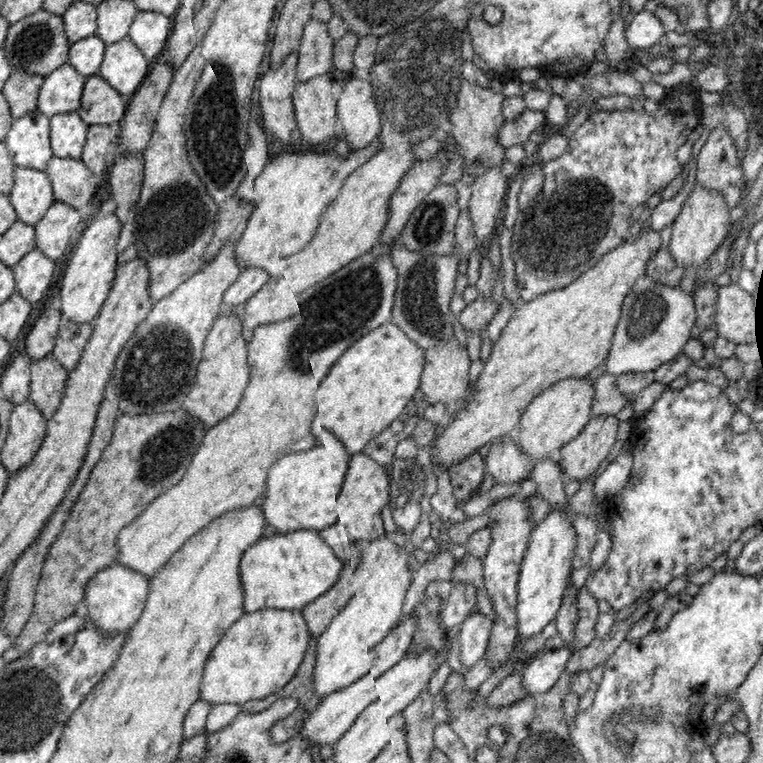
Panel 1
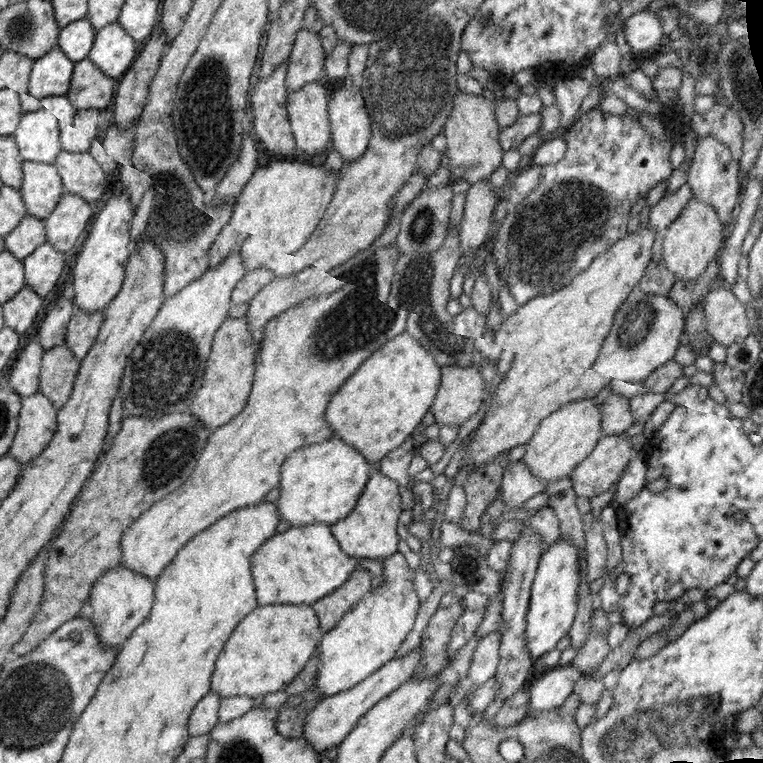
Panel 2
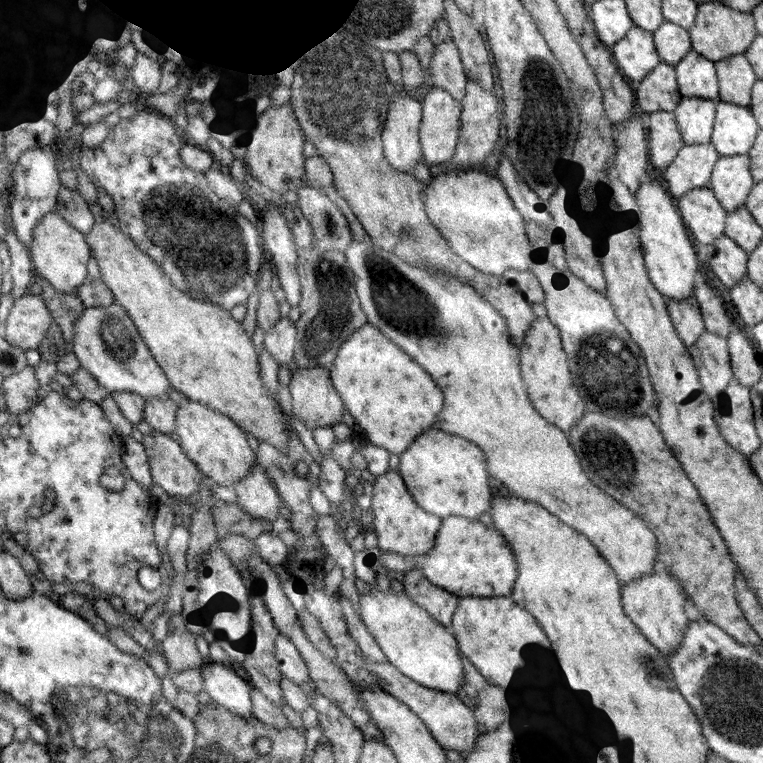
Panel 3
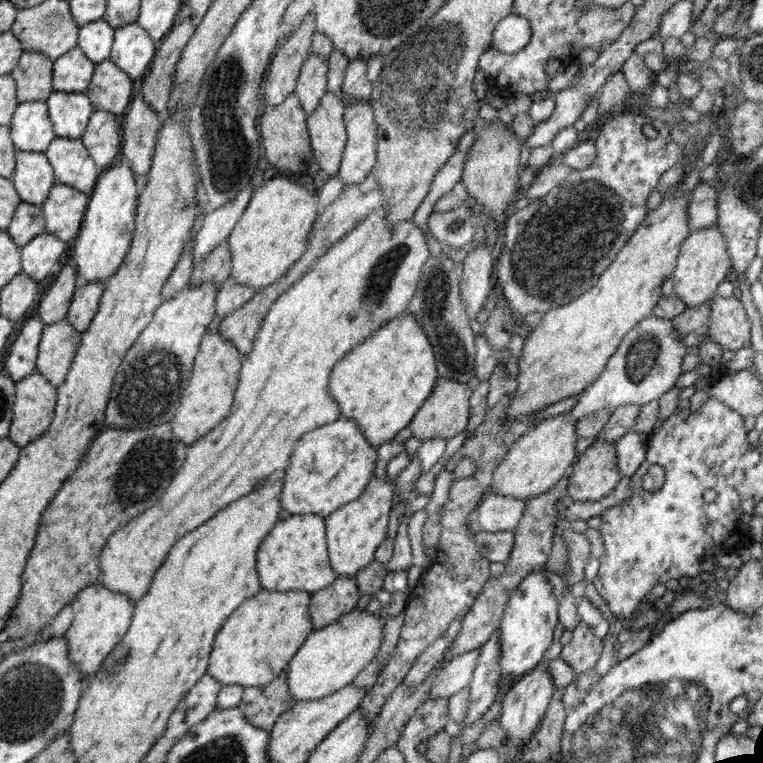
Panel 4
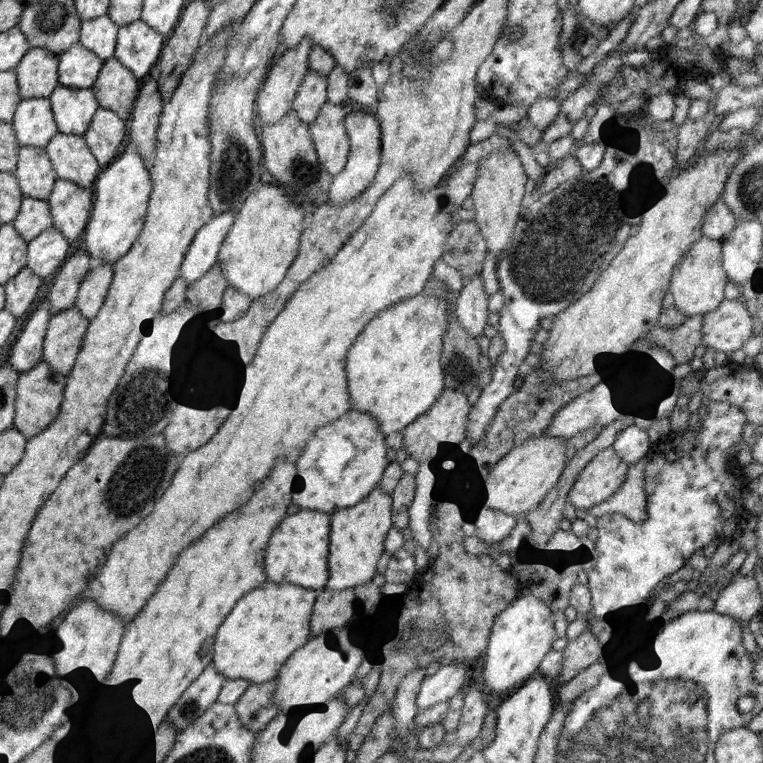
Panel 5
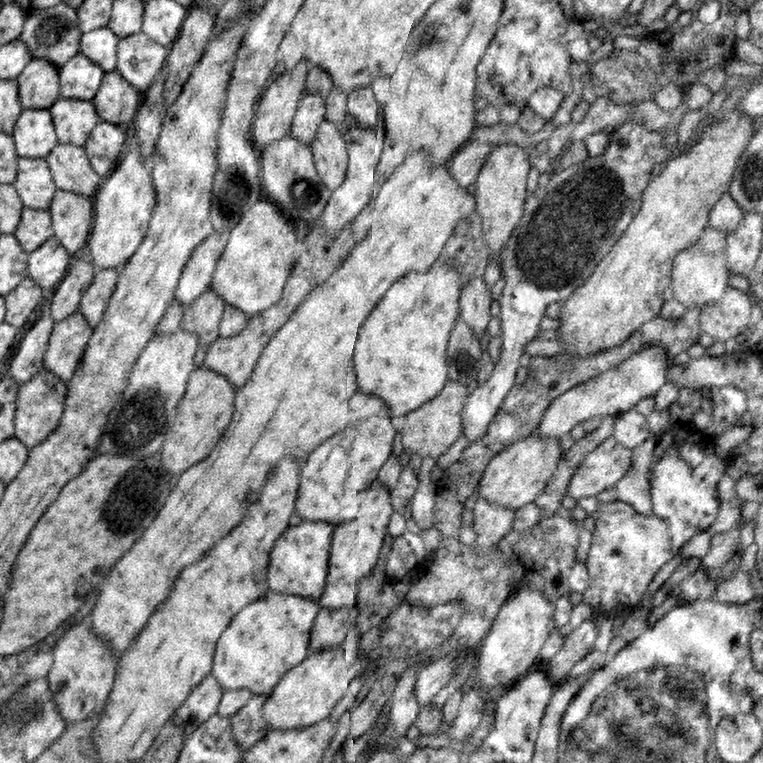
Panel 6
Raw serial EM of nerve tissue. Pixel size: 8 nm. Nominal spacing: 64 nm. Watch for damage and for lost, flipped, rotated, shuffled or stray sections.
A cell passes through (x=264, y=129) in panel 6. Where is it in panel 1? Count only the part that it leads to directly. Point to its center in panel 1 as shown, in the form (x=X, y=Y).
(x=297, y=13)

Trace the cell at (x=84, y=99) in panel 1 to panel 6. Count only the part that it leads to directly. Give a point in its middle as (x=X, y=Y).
(x=118, y=101)

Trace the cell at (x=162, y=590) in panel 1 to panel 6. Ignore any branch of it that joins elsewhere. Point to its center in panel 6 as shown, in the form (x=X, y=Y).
(x=154, y=678)

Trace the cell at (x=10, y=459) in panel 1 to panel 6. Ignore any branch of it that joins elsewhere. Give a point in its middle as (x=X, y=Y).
(x=40, y=404)

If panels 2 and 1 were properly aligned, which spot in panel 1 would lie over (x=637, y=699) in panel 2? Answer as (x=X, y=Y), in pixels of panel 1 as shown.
(x=623, y=685)

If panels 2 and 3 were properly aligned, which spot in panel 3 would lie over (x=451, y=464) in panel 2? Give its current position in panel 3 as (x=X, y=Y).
(x=322, y=459)

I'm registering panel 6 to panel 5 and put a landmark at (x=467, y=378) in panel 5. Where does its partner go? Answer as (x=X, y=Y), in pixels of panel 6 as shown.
(x=468, y=365)

